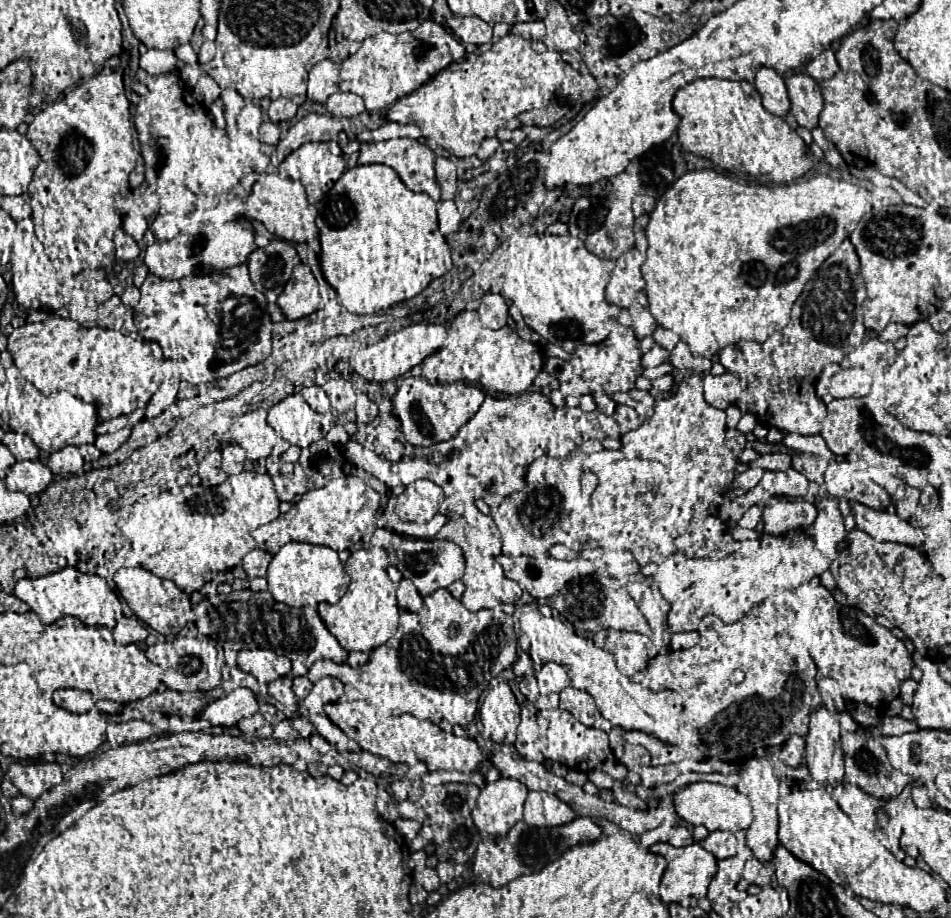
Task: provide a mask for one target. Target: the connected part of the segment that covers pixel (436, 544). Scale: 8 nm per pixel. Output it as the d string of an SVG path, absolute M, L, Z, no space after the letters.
M376 529L376 533L372 535L372 543L390 543L390 549L396 553L398 569L400 563L404 563L400 571L406 579L410 579L416 585L416 589L420 589L420 595L430 595L436 589L444 589L454 581L462 579L464 575L462 549L444 539L412 539L412 537L396 535L390 529Z

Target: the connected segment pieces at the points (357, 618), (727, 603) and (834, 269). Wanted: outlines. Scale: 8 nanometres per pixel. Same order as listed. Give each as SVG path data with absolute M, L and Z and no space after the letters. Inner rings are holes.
M358 549L354 551L346 561L344 569L351 577L350 585L346 595L340 599L340 603L330 605L330 603L320 603L318 613L324 619L326 627L330 633L338 639L338 643L346 651L374 651L382 643L386 643L400 619L400 605L396 601L396 585L390 581L384 569L378 569L370 563L370 551L368 549Z
M798 533L792 535L760 535L756 541L742 541L738 549L722 559L712 559L706 567L706 573L696 579L688 589L684 589L682 597L670 605L668 627L672 633L688 633L696 631L698 623L704 615L716 615L724 623L740 621L752 607L762 603L776 591L794 591L802 583L820 576L828 570L830 559L814 547L810 535L804 539L796 539Z
M842 241L840 247L820 265L820 269L816 269L816 273L812 275L814 281L808 281L808 285L804 287L804 291L800 293L798 301L792 305L792 313L790 313L790 323L788 327L782 329L782 333L774 333L770 335L764 343L756 343L756 341L736 341L728 347L724 347L720 351L720 363L724 367L724 375L716 377L716 375L704 375L702 385L704 385L704 399L708 401L708 405L712 405L714 409L724 411L726 407L730 407L732 403L738 405L742 411L746 411L746 405L750 403L754 413L758 417L766 417L772 427L780 433L800 433L800 435L816 435L820 431L820 421L814 419L808 411L808 397L806 393L800 393L800 389L788 389L786 383L798 385L796 377L802 379L814 378L824 371L826 365L830 363L840 363L862 339L864 339L864 325L862 325L862 301L866 299L866 289L864 289L864 281L862 275L858 271L860 263L858 257L854 253L854 247L850 245L850 241ZM766 379L774 389L772 389L772 399L776 403L776 407L766 407L766 401L758 399L756 395L748 395L748 385L754 381L762 381Z

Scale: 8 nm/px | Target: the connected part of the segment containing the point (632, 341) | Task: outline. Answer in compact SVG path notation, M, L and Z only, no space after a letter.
M616 325L608 339L600 345L580 345L572 355L574 377L570 381L572 395L614 395L616 391L628 391L634 387L634 381L640 373L640 351L638 339L632 327Z

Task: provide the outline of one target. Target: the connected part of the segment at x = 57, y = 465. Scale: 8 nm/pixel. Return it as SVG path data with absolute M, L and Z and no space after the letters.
M64 447L62 451L56 451L50 455L48 469L56 475L74 475L82 469L84 459L76 447Z

